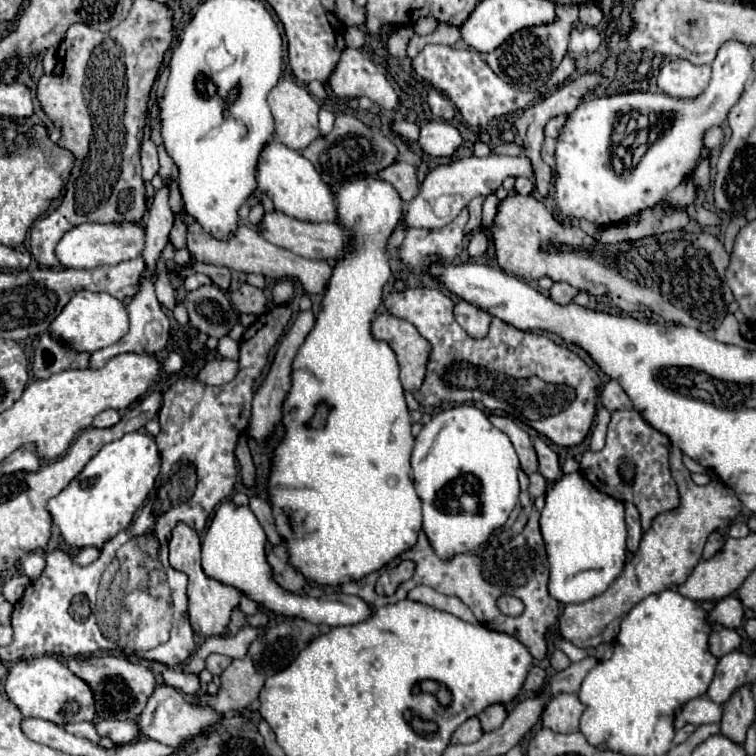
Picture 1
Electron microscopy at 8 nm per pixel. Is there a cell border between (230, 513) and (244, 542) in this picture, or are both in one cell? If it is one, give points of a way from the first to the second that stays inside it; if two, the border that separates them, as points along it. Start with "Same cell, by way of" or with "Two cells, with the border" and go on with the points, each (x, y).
Same cell, by way of (235, 528)

